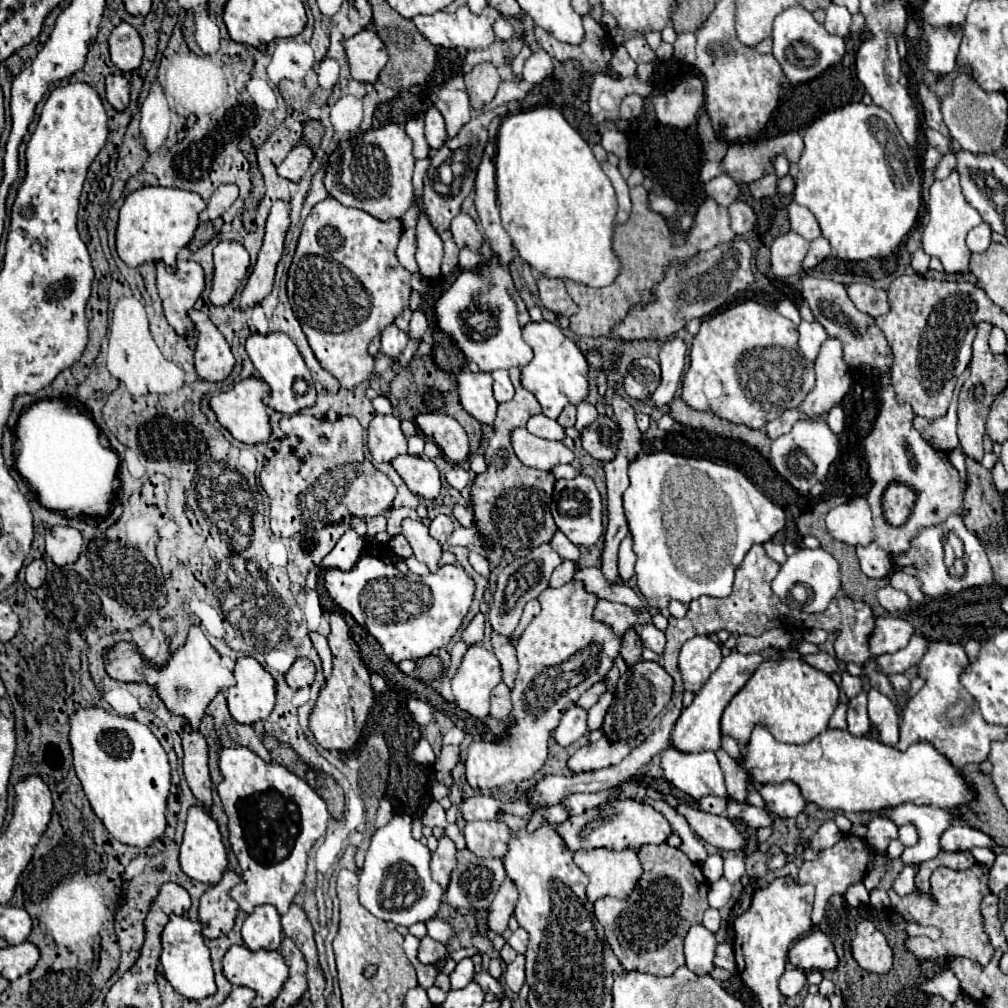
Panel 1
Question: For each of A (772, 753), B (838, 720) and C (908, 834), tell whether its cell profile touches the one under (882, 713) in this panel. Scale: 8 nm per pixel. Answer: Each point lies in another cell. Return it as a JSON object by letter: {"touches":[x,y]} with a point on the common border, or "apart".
{"A":{"touches":[884,743]},"B":"apart","C":"apart"}

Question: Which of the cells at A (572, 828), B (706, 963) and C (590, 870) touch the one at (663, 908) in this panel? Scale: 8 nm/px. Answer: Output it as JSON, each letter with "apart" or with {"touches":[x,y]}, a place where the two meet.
{"A":{"touches":[651,844]},"B":{"touches":[684,939]},"C":{"touches":[633,890]}}

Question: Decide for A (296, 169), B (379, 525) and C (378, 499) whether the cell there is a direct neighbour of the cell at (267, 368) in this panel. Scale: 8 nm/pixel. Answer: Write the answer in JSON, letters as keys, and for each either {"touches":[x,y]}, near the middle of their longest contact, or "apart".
{"A":"apart","B":"apart","C":{"touches":[293,413]}}

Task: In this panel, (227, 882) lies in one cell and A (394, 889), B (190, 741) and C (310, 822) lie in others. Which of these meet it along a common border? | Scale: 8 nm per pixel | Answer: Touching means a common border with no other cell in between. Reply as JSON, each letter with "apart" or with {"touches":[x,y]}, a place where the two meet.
{"A":"apart","B":"apart","C":{"touches":[232,890]}}

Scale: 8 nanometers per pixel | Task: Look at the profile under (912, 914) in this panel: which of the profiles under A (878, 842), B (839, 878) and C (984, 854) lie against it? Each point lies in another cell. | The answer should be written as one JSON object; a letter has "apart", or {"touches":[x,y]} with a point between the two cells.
{"A":"apart","B":"apart","C":{"touches":[982,865]}}

